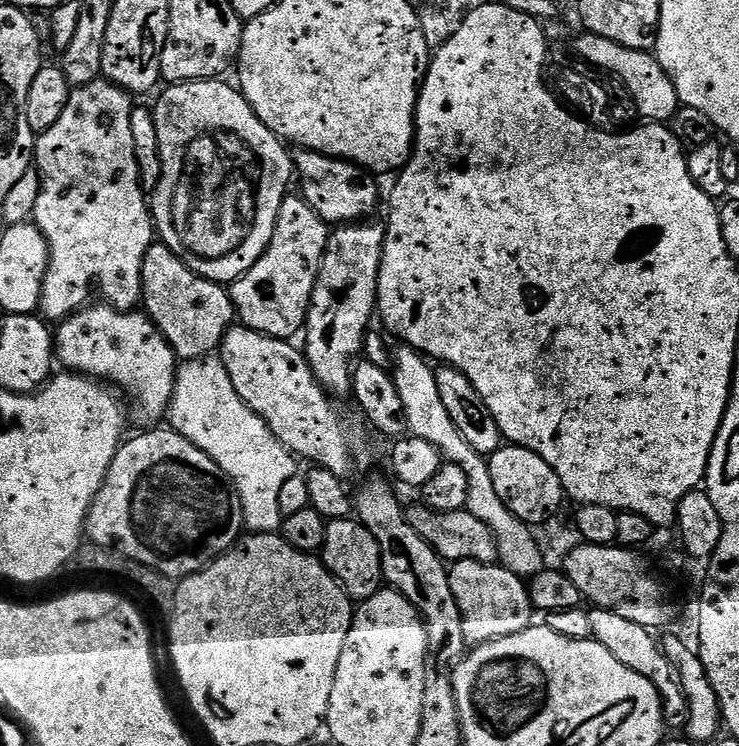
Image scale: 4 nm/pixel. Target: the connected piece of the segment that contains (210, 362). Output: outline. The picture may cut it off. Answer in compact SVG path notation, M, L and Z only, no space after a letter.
M219 355L199 356L193 360L183 361L177 367L174 390L166 413L166 424L172 431L182 434L182 438L194 442L198 450L205 452L218 465L238 501L239 515L240 512L244 515L244 524L248 527L249 533L279 533L282 517L278 510L278 490L282 488L282 482L286 482L286 478L297 475L297 457L288 451L285 444L278 442L275 434L268 429L268 423L258 414L254 414L254 410L250 410L250 406L246 406L242 398L238 398L234 382L230 382L226 366Z

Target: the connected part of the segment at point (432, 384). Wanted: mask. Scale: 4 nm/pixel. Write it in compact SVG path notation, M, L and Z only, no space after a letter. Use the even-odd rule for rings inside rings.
M400 346L400 349L394 352L394 363L390 371L400 399L403 427L411 435L430 442L430 446L437 448L447 463L458 464L465 471L468 489L464 508L474 518L478 518L478 522L484 522L492 537L496 539L500 555L499 564L521 578L531 578L544 571L546 567L544 552L540 549L535 534L528 529L531 527L525 521L519 520L502 502L502 498L498 498L494 482L490 482L487 459L477 454L470 446L470 442L466 442L466 438L462 438L462 434L458 434L458 428L450 422L450 416L446 414L442 400L438 398L433 365L415 348Z

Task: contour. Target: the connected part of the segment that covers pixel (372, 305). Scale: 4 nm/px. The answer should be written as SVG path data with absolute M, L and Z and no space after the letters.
M347 222L329 231L324 257L320 259L320 269L308 303L308 317L304 319L302 351L314 378L329 394L351 393L353 362L365 351L365 335L370 328L368 323L374 320L376 312L376 287L384 249L385 225L368 223L372 222Z

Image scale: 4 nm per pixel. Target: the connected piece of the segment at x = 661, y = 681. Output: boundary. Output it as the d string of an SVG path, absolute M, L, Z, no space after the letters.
M593 607L588 612L590 618L591 639L597 640L622 666L634 670L638 674L649 677L656 685L660 695L660 703L664 705L664 723L669 729L683 729L688 722L688 703L684 697L684 689L679 680L674 678L672 664L666 658L661 641L655 640L649 629L638 626L638 622L630 622L630 618L622 618L622 614L614 614L605 608Z

